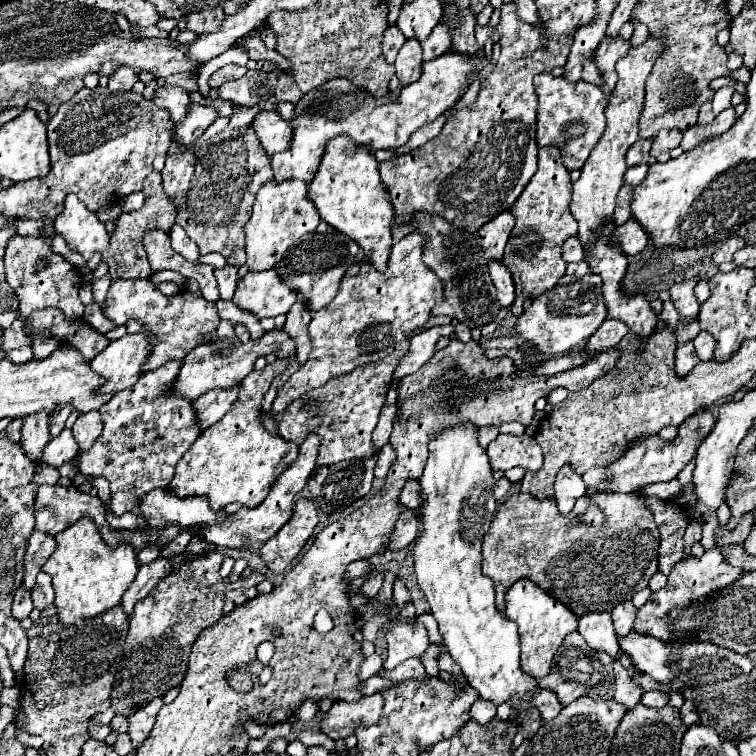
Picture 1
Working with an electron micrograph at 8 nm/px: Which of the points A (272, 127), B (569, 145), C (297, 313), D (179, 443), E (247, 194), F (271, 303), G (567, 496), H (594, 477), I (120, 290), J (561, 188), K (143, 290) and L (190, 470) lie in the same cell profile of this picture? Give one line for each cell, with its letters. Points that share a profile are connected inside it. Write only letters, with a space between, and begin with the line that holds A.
A
B
C
D
E
F
G
H
I K
J
L

